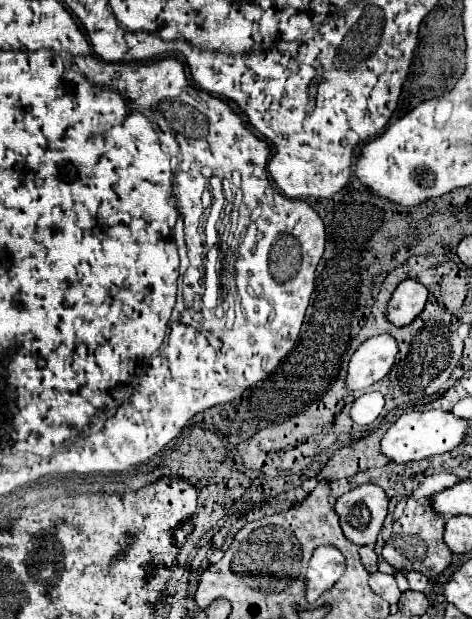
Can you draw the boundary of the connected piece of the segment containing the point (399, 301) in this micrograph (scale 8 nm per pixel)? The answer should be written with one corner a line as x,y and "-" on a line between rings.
405,278
391,296
387,318
397,326
409,324
425,308
427,296
429,290
425,284
415,278

